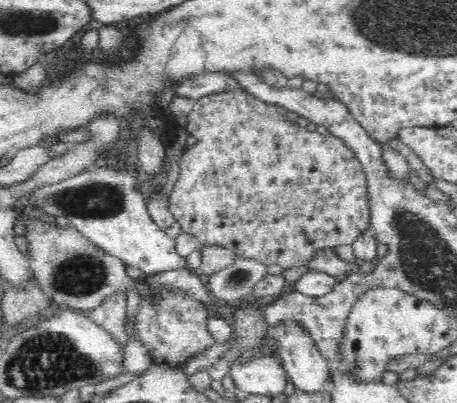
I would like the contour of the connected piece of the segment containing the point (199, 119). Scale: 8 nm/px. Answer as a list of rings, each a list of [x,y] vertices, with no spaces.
[[[247,90],[227,91],[204,96],[195,100],[192,111],[187,115],[187,132],[196,138],[197,143],[190,146],[184,153],[180,163],[180,177],[174,185],[170,195],[170,212],[174,214],[176,222],[182,227],[182,232],[190,233],[203,244],[220,246],[231,249],[237,257],[255,259],[264,265],[276,264],[284,269],[306,265],[318,249],[324,247],[338,247],[338,245],[352,245],[358,235],[370,229],[370,211],[367,199],[367,180],[362,167],[354,153],[340,138],[332,135],[322,135],[287,120],[287,110],[277,104],[267,104],[265,101],[249,94]]]

